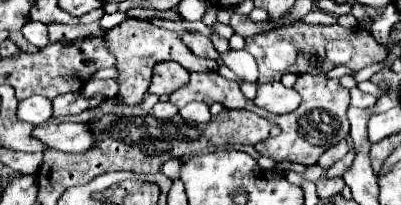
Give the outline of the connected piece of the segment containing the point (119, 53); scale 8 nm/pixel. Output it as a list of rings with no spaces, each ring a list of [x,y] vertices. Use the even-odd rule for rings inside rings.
[[[129,19],[129,21],[121,23],[119,27],[109,29],[107,35],[105,35],[105,43],[107,43],[109,51],[117,59],[117,69],[119,69],[119,79],[117,79],[119,81],[119,93],[117,93],[117,99],[123,105],[137,105],[137,103],[143,101],[143,97],[147,93],[147,87],[151,83],[151,69],[159,61],[177,61],[187,71],[201,71],[201,73],[209,73],[209,71],[219,69],[217,61],[195,57],[181,43],[177,33],[167,31],[163,27],[157,27],[157,25],[151,25],[149,21],[141,21],[141,19]]]

